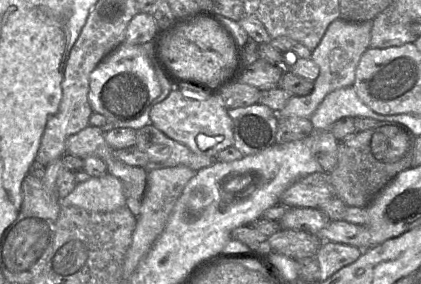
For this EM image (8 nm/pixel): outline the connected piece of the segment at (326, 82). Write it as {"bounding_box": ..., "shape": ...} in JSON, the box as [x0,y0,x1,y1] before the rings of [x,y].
{"bounding_box":[276,18,372,118],"shape":[[[341,18],[332,21],[314,50],[311,59],[319,68],[318,77],[313,82],[313,90],[305,96],[291,96],[286,105],[276,112],[279,117],[297,116],[310,118],[323,99],[330,92],[353,85],[355,70],[361,55],[369,48],[372,21],[348,22]]]}

